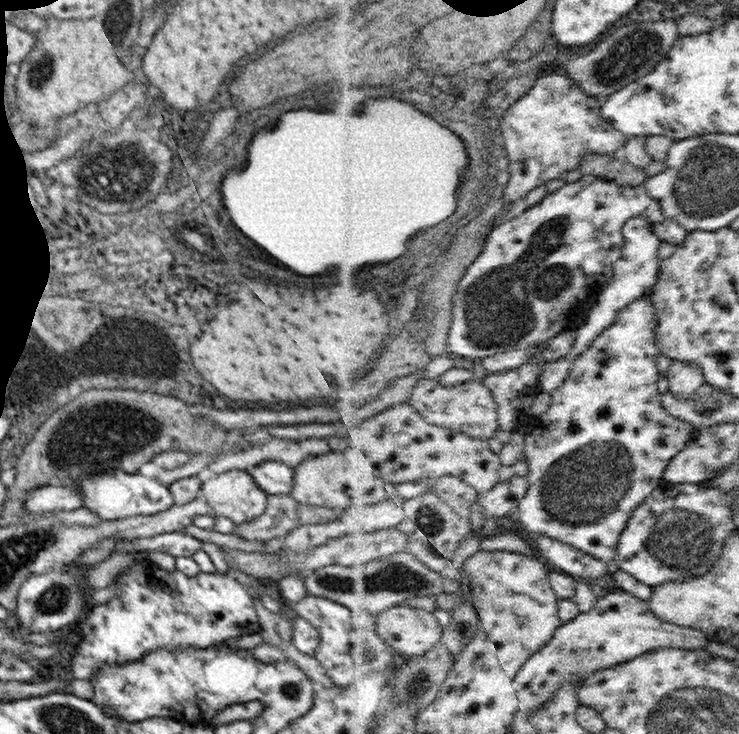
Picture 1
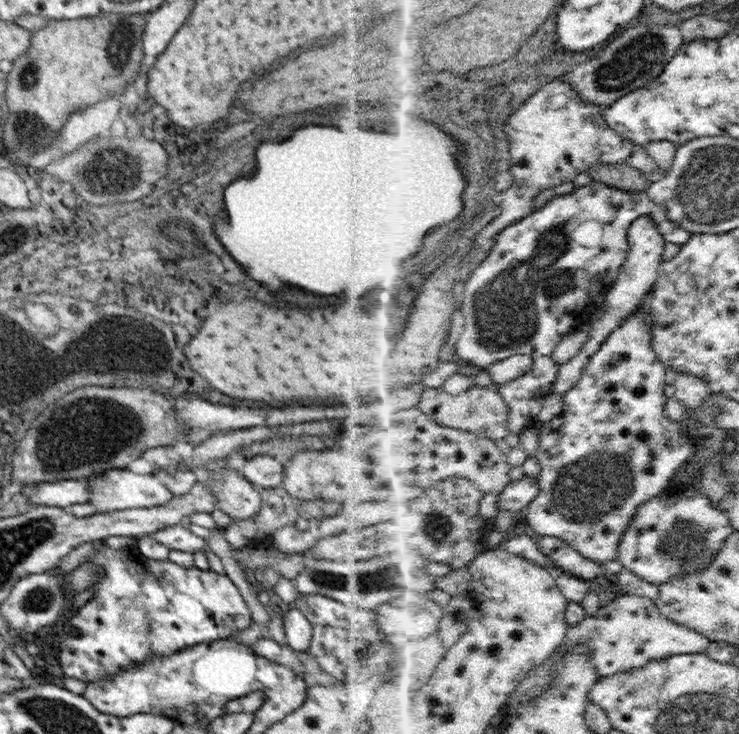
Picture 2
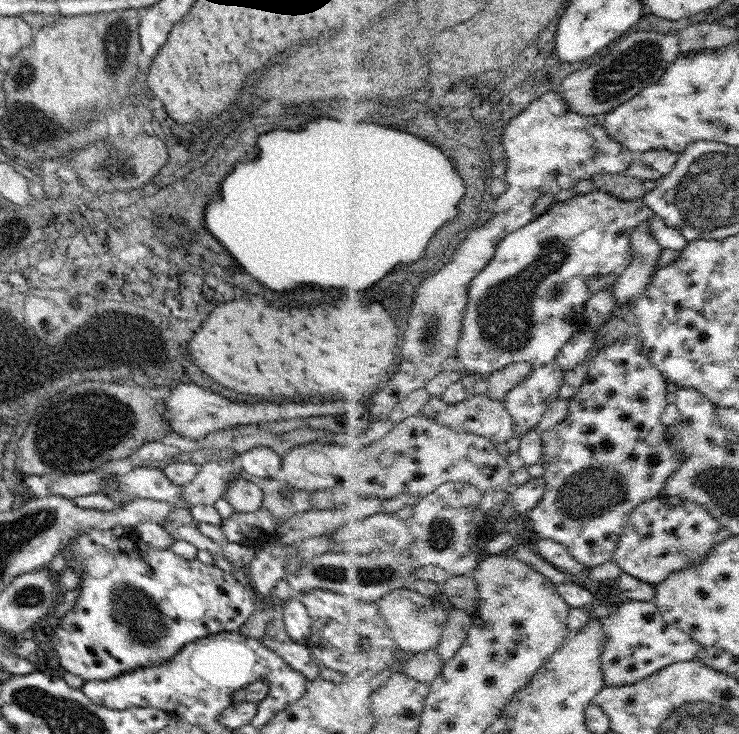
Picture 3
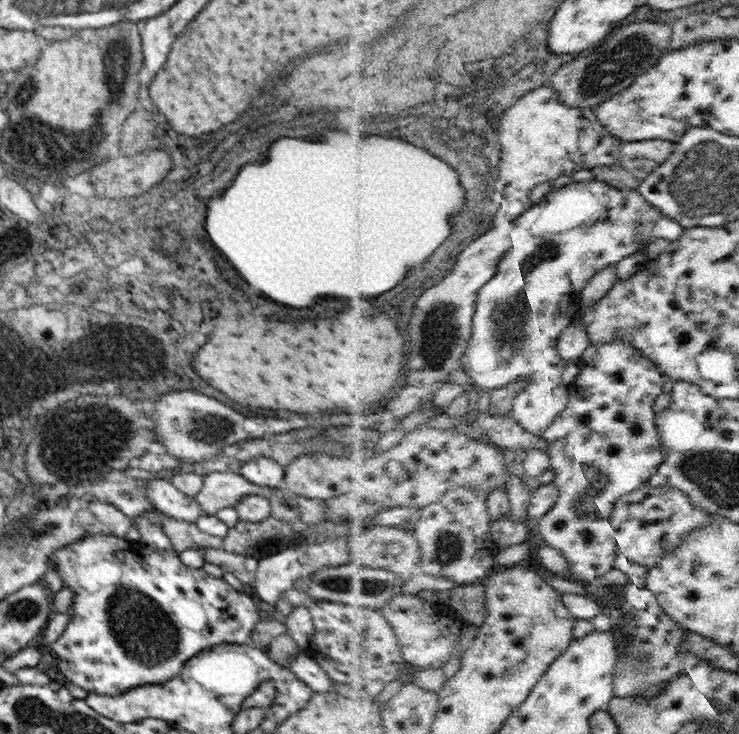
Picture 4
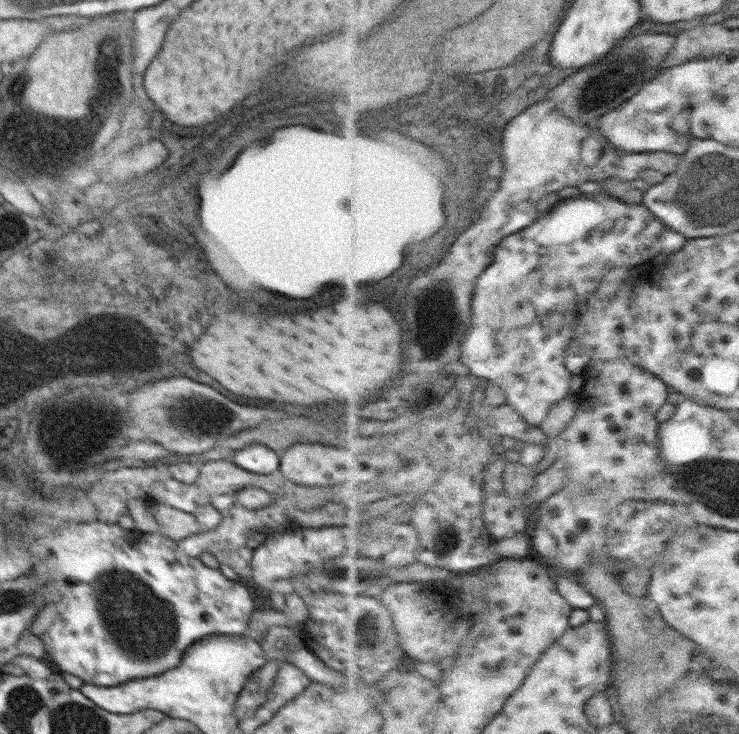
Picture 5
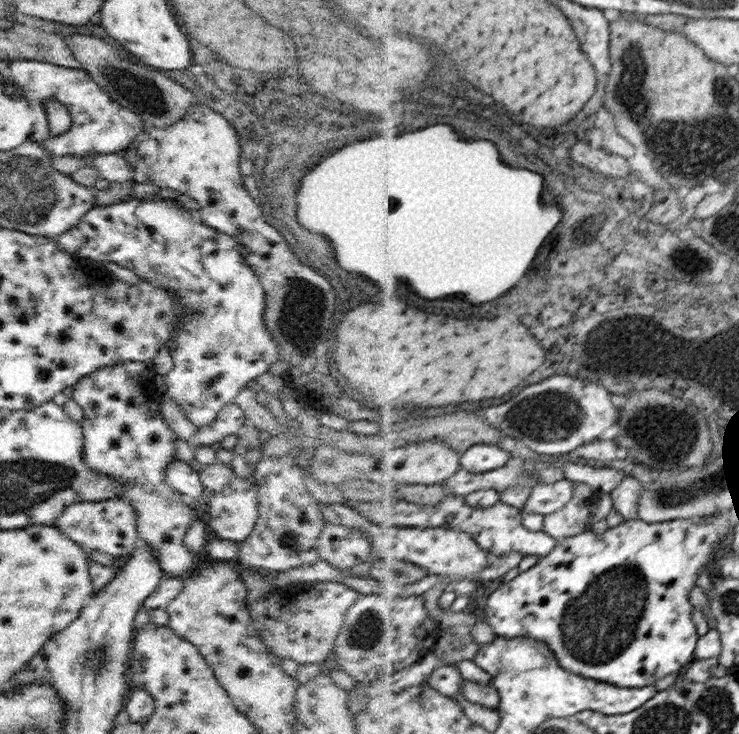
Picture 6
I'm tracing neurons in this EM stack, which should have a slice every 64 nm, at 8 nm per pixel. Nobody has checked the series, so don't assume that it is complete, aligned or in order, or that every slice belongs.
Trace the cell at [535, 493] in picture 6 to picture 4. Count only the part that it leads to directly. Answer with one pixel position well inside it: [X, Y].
[164, 498]

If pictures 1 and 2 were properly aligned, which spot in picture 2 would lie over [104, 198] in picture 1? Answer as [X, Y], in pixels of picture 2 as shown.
[98, 194]

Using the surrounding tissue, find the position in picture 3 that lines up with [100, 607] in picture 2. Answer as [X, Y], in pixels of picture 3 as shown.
[100, 600]

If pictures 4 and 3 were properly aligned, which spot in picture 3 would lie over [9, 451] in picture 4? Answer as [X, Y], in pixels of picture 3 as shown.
[5, 440]

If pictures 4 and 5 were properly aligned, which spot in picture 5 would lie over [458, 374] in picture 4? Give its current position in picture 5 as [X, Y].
[454, 363]

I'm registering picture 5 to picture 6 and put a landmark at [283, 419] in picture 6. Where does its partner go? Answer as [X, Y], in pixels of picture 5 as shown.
[455, 419]

